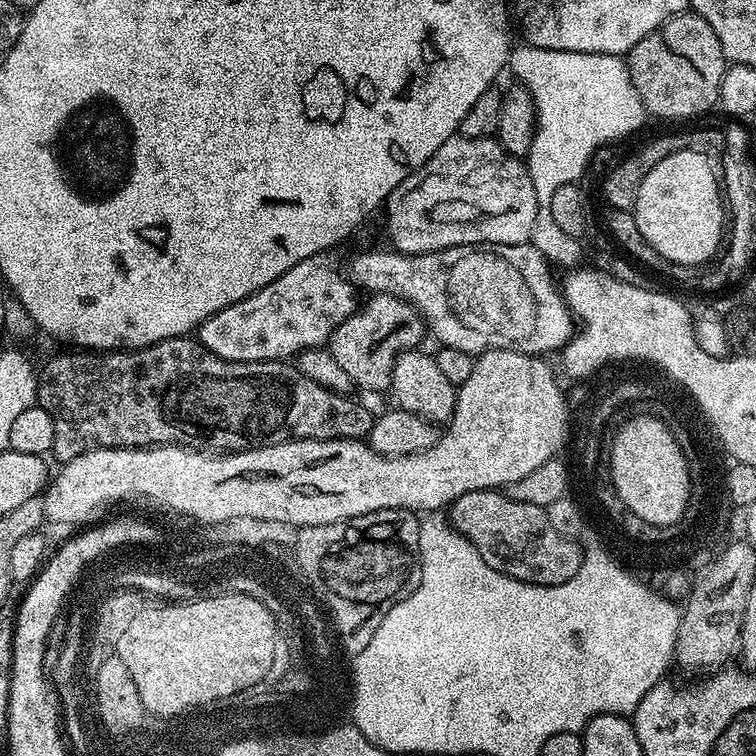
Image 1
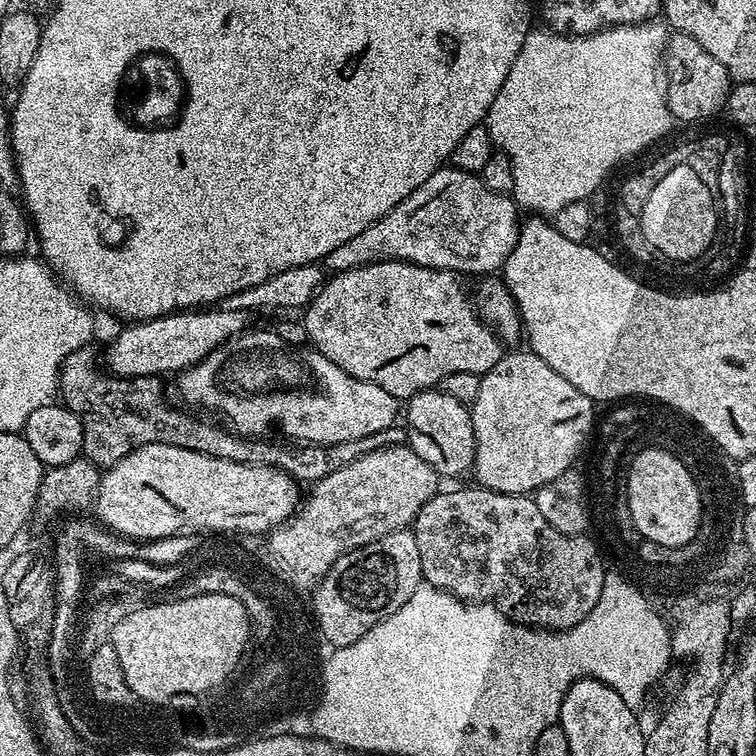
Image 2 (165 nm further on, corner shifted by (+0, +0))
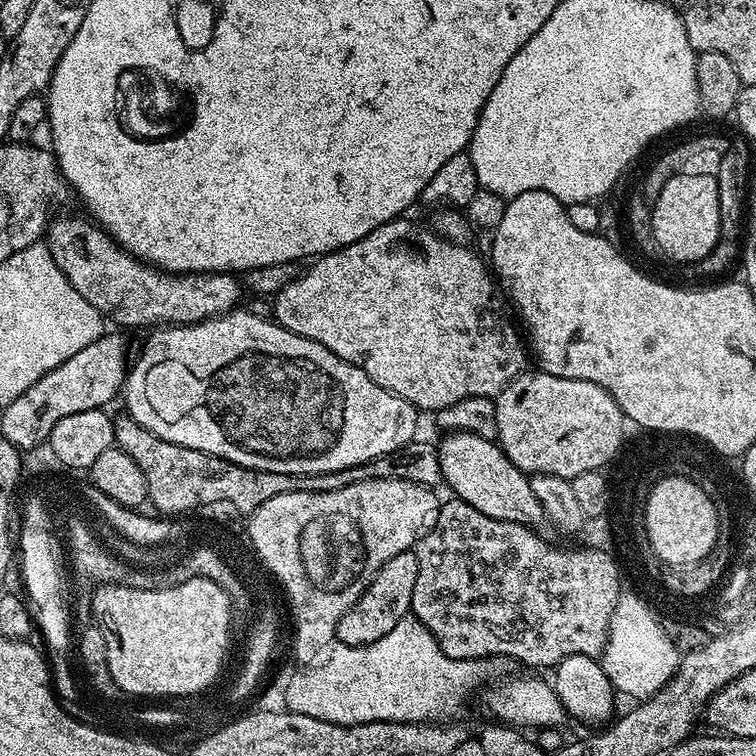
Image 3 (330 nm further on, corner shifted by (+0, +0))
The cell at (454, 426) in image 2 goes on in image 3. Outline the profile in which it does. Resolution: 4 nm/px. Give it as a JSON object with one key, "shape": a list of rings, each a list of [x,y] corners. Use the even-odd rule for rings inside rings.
{"shape":[[[449,432],[443,437],[444,441],[439,441],[438,451],[440,454],[440,475],[443,483],[452,487],[451,495],[457,500],[466,502],[474,506],[474,510],[482,510],[482,514],[490,514],[490,518],[498,518],[506,522],[518,522],[530,526],[530,500],[534,499],[534,504],[538,503],[538,498],[534,498],[534,490],[530,490],[529,473],[520,472],[510,458],[500,449],[496,440],[487,440],[478,434],[469,432]]]}

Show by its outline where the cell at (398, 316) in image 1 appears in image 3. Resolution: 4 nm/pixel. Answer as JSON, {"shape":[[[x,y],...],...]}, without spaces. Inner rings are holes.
{"shape":[[[397,218],[378,226],[378,230],[370,230],[370,234],[366,234],[366,238],[358,238],[358,242],[319,257],[313,263],[316,265],[309,272],[308,269],[301,271],[298,279],[290,282],[290,286],[286,286],[274,297],[274,320],[286,330],[290,330],[302,338],[310,338],[314,342],[326,346],[326,350],[330,350],[338,358],[358,366],[358,370],[362,370],[378,386],[398,394],[398,398],[410,402],[421,413],[435,414],[441,412],[446,406],[454,406],[454,402],[462,402],[462,398],[474,398],[475,396],[495,398],[514,377],[525,371],[527,364],[524,363],[530,360],[530,356],[526,351],[526,344],[522,336],[522,341],[520,341],[515,326],[508,321],[508,316],[504,313],[499,298],[492,296],[494,276],[489,265],[485,261],[483,264],[471,252],[471,247],[455,244],[452,240],[446,240],[442,236],[437,236],[435,231],[425,228],[411,224],[408,218]]]}

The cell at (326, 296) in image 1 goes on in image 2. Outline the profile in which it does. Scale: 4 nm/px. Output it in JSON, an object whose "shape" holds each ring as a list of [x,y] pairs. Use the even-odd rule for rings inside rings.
{"shape":[[[226,306],[209,310],[181,310],[153,320],[129,323],[112,340],[108,348],[106,368],[113,376],[160,376],[164,372],[179,374],[202,362],[218,346],[245,331],[245,313]]]}

